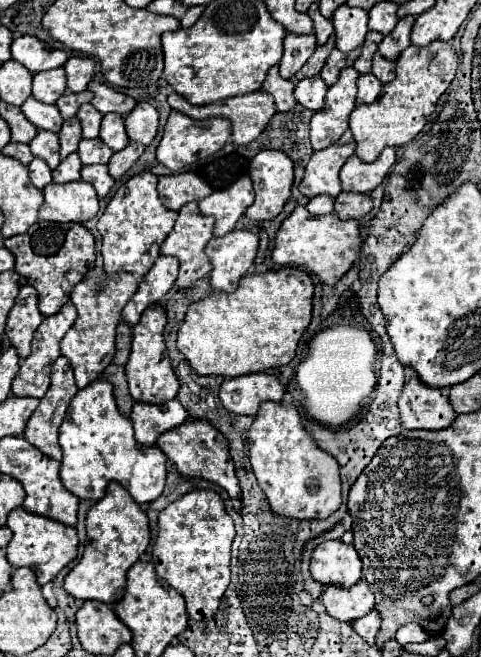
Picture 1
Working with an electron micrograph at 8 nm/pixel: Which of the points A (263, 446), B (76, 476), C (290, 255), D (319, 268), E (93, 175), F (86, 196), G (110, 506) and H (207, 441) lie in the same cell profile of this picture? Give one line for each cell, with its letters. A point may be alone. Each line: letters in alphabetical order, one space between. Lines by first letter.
A
B
C D
E
F
G
H

